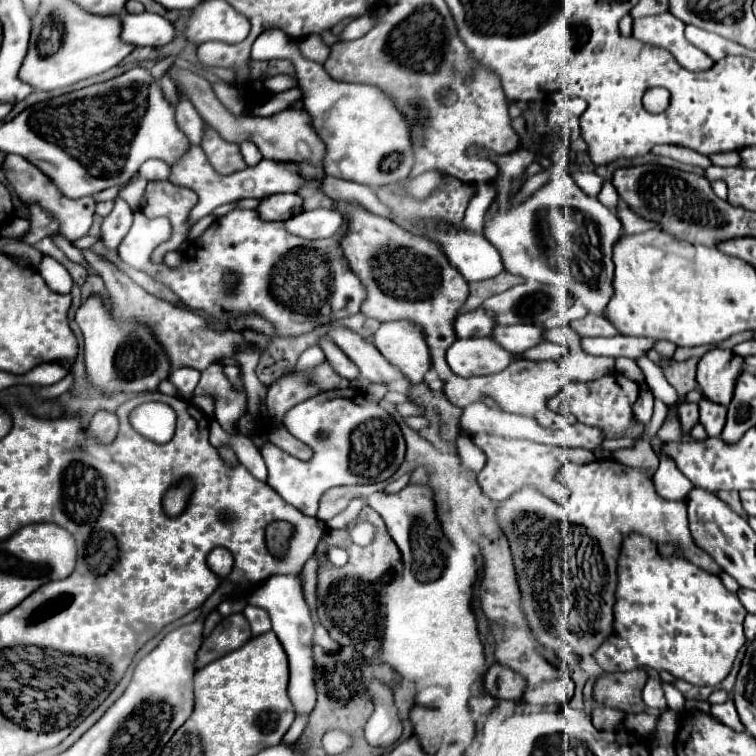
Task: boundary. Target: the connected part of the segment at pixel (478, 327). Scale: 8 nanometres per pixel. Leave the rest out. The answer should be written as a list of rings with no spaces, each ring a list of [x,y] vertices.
[[[477,308],[473,312],[457,316],[453,326],[457,338],[483,338],[491,334],[495,322],[491,322],[491,318],[487,318],[487,314],[483,314],[483,310]]]

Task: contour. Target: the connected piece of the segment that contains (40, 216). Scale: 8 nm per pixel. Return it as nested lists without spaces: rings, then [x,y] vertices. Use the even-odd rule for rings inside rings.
[[[33,206],[33,208],[31,208],[31,214],[33,214],[31,230],[29,230],[29,234],[25,236],[25,242],[27,242],[27,244],[35,244],[35,242],[39,242],[41,238],[45,238],[45,236],[57,232],[57,222],[55,222],[53,218],[49,218],[49,214],[47,214],[43,208]]]

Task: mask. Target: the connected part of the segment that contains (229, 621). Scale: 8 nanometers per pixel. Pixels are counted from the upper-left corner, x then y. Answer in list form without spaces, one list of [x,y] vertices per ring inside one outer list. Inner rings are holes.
[[[231,614],[231,618],[223,618],[221,624],[203,640],[197,652],[195,668],[201,670],[209,662],[233,652],[235,648],[243,646],[249,636],[249,624],[243,614]]]

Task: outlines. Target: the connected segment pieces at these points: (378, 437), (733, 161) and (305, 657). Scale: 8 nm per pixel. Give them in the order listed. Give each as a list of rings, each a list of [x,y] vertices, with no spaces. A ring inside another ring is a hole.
[[[355,388],[321,392],[319,396],[293,406],[285,414],[283,426],[307,446],[309,442],[319,442],[319,446],[331,446],[331,450],[313,450],[313,456],[307,462],[287,456],[273,444],[261,448],[261,454],[269,470],[267,484],[285,502],[293,504],[297,510],[301,510],[307,516],[317,514],[319,498],[331,486],[383,482],[397,472],[405,456],[405,440],[397,422],[379,404],[367,402],[365,394]],[[319,430],[325,430],[329,436],[325,440],[319,440],[317,438]],[[357,448],[363,448],[361,456]]]
[[[737,152],[711,154],[709,160],[711,160],[715,166],[737,166],[737,164],[739,164],[739,154],[737,154]]]
[[[277,576],[269,578],[257,590],[249,596],[249,604],[263,608],[269,612],[273,632],[277,634],[281,646],[285,648],[285,654],[289,658],[289,698],[295,708],[295,714],[311,714],[315,706],[315,686],[313,686],[313,654],[311,654],[311,638],[313,638],[313,622],[309,616],[309,608],[305,604],[303,592],[301,592],[301,580],[299,576]]]

